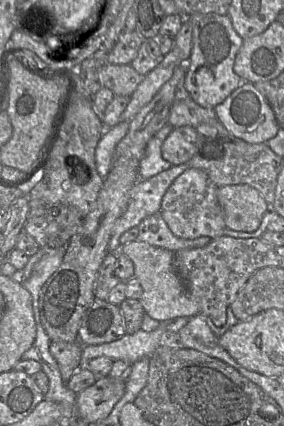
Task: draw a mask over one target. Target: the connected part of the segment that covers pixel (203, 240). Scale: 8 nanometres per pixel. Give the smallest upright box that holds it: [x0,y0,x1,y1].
[137,212,211,252]

